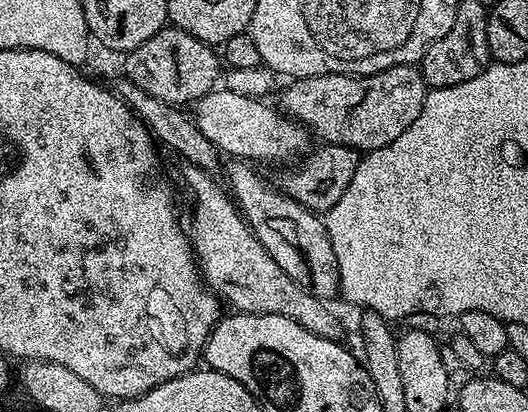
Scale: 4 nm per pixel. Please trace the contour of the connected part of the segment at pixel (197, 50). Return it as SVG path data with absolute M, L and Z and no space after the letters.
M166 26L154 38L146 38L142 46L127 53L124 76L154 98L187 106L217 87L222 76L222 60L213 45L186 34L186 30Z

